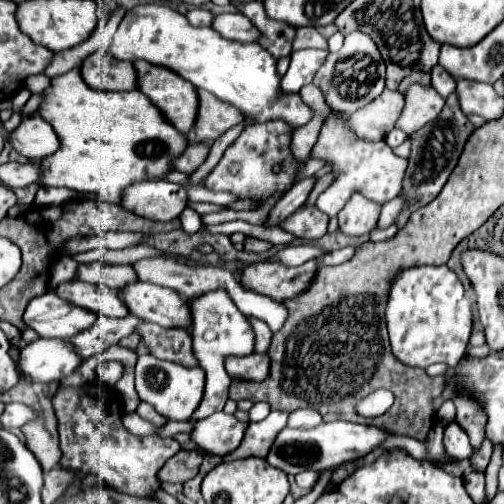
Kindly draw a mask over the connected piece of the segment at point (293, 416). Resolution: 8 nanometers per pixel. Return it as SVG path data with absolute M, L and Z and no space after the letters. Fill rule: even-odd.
M296 409L288 417L288 427L294 429L312 429L318 427L322 421L318 421L318 411L314 409Z

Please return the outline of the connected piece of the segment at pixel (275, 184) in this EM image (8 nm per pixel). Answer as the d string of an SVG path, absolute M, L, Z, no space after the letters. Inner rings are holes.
M282 121L270 123L248 123L240 137L226 149L220 163L204 179L204 187L210 191L230 191L240 199L250 199L262 205L274 191L288 189L296 173L296 159L290 153L290 135L292 129ZM274 165L282 165L280 175L272 175Z

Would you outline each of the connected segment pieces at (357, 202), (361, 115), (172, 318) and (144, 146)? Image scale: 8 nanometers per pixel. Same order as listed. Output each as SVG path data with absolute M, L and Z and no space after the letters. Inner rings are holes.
M356 193L350 199L350 203L346 203L346 207L338 213L338 229L346 237L358 239L376 227L378 215L380 215L380 205L370 203L368 199Z
M384 89L372 103L358 109L352 115L346 115L348 125L366 139L380 141L384 139L396 125L398 115L404 107L404 95L398 89Z
M138 281L132 287L122 289L120 297L124 299L130 313L142 321L158 323L164 329L172 327L190 329L192 325L192 313L188 301L174 289Z
M78 67L52 79L52 85L44 91L40 115L56 127L54 131L62 139L62 147L50 159L40 161L50 163L50 177L40 185L92 193L104 203L120 205L126 187L172 173L174 159L190 145L186 135L174 129L142 91L98 91L82 79Z

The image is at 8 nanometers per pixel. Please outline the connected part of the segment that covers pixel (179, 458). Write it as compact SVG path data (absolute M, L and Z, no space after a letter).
M180 449L174 457L166 461L158 477L166 483L186 483L188 479L196 477L204 455L206 451L202 449Z

